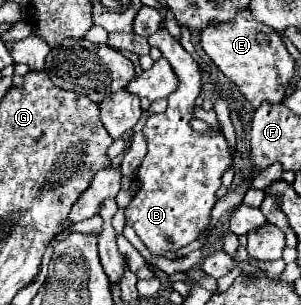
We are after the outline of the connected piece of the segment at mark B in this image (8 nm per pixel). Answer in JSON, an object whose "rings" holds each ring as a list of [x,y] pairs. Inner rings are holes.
{"rings":[[[165,28],[157,30],[147,40],[163,52],[163,58],[179,78],[179,86],[175,94],[169,96],[169,108],[163,114],[149,116],[143,128],[149,152],[137,172],[141,186],[125,208],[125,224],[131,224],[151,254],[163,254],[179,250],[199,238],[199,230],[209,222],[211,206],[215,204],[215,190],[221,186],[221,176],[233,166],[233,160],[231,146],[219,128],[213,128],[211,134],[201,134],[189,128],[191,112],[201,90],[199,64]],[[187,70],[195,70],[199,76],[189,76]]]}

